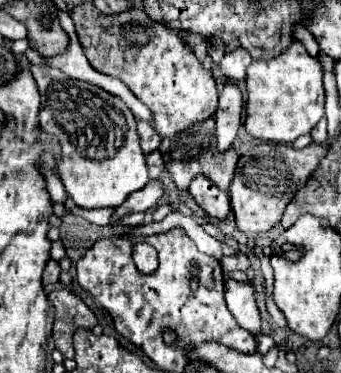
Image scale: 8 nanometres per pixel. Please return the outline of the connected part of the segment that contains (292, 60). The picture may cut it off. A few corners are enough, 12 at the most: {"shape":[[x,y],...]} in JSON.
{"shape":[[296,38],[246,76],[248,134],[292,144],[324,116],[322,62]]}

